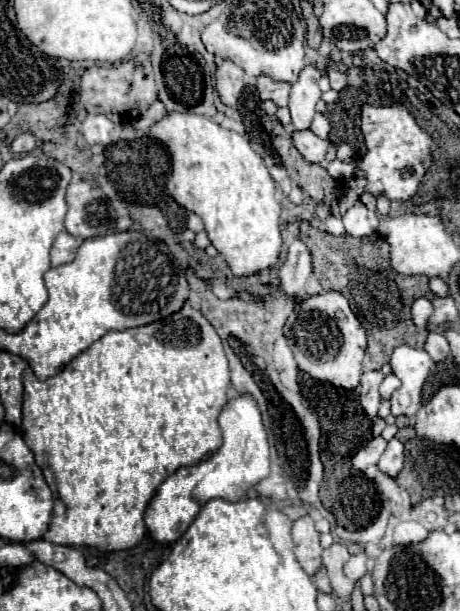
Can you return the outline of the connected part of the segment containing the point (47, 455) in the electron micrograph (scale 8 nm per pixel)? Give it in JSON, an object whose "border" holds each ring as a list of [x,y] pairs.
{"border":[[[188,302],[184,308],[170,318],[162,322],[152,322],[140,328],[128,328],[122,332],[108,332],[100,340],[96,340],[90,348],[86,348],[82,354],[78,354],[60,374],[40,382],[30,368],[22,374],[24,386],[22,403],[21,433],[24,434],[26,444],[34,452],[34,458],[38,466],[44,472],[44,478],[51,488],[54,506],[54,520],[44,534],[44,540],[54,544],[70,544],[70,546],[90,546],[104,552],[116,552],[116,550],[128,550],[140,544],[146,538],[146,526],[144,526],[144,510],[154,496],[156,488],[178,468],[182,466],[194,466],[198,464],[208,452],[216,452],[222,444],[222,434],[218,428],[218,416],[222,408],[228,402],[228,386],[230,386],[230,368],[228,360],[222,348],[222,342],[212,328],[212,324],[202,316],[200,310],[194,310]]]}

